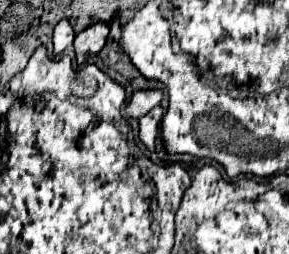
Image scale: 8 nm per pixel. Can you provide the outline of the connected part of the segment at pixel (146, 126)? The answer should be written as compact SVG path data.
M156 106L152 112L148 112L146 116L142 116L138 122L140 122L140 140L144 142L144 146L148 150L154 152L154 146L156 146L156 138L158 138L158 124L162 120L162 108Z

